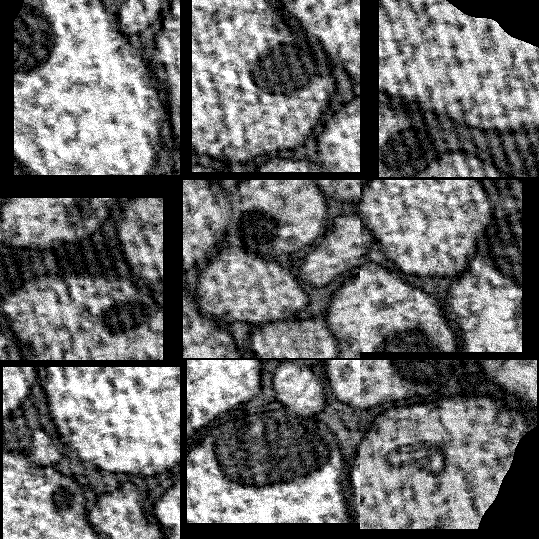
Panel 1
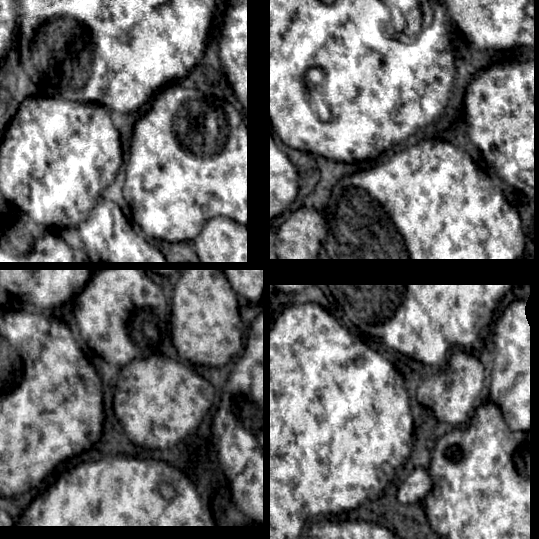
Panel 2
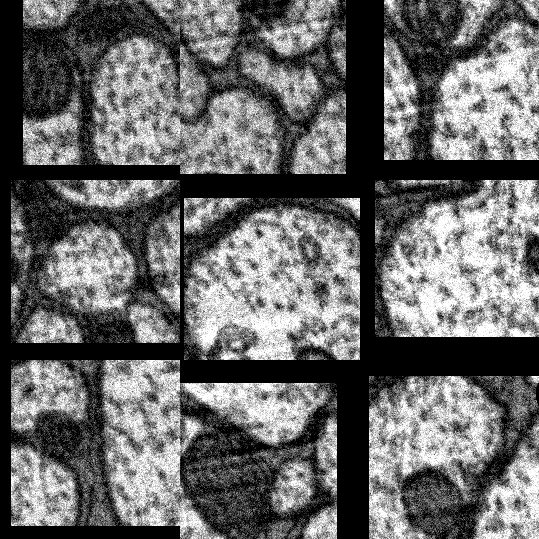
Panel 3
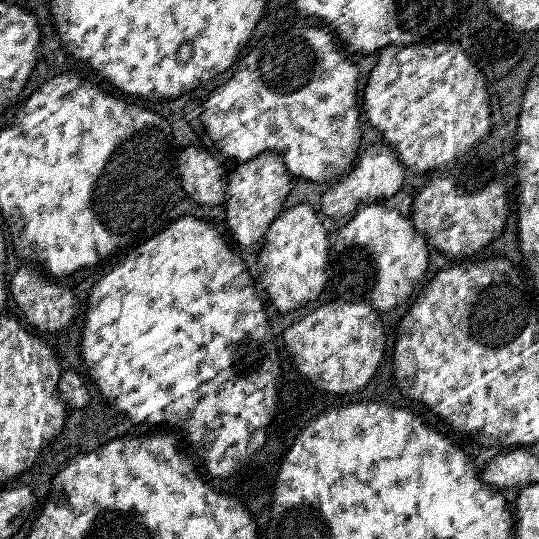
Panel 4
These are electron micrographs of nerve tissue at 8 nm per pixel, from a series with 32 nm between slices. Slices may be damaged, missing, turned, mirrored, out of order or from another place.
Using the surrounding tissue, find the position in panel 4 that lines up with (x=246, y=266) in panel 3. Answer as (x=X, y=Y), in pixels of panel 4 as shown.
(x=120, y=38)

